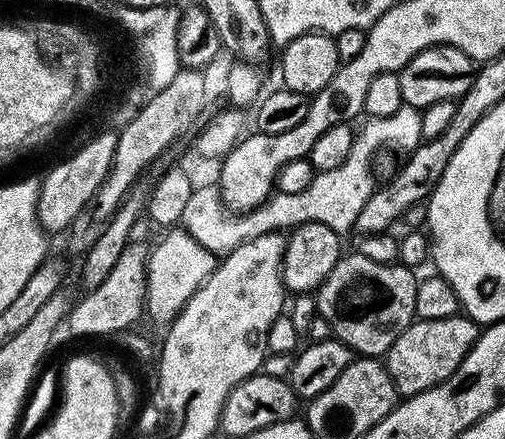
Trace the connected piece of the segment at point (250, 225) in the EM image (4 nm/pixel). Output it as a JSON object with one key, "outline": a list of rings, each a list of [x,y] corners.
{"outline":[[[406,105],[393,113],[376,119],[368,118],[367,124],[360,131],[354,132],[351,148],[345,161],[337,169],[329,169],[312,174],[309,185],[301,193],[275,193],[264,199],[254,210],[232,215],[221,208],[218,190],[214,187],[194,188],[187,199],[179,220],[182,229],[199,245],[216,255],[227,254],[244,241],[256,235],[269,235],[282,232],[282,227],[294,229],[301,223],[320,223],[329,225],[329,229],[340,233],[346,232],[371,195],[371,158],[378,151],[403,151],[410,153],[424,138],[422,118],[416,108]]]}

